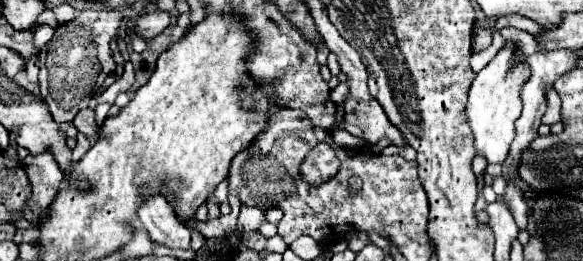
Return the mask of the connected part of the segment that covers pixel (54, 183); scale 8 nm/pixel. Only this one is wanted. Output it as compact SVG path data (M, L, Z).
M44 151L40 155L28 155L22 161L22 167L26 169L32 183L32 197L26 201L24 217L34 225L40 225L48 215L46 207L50 207L50 203L54 201L64 181L64 174L56 165L50 151Z

